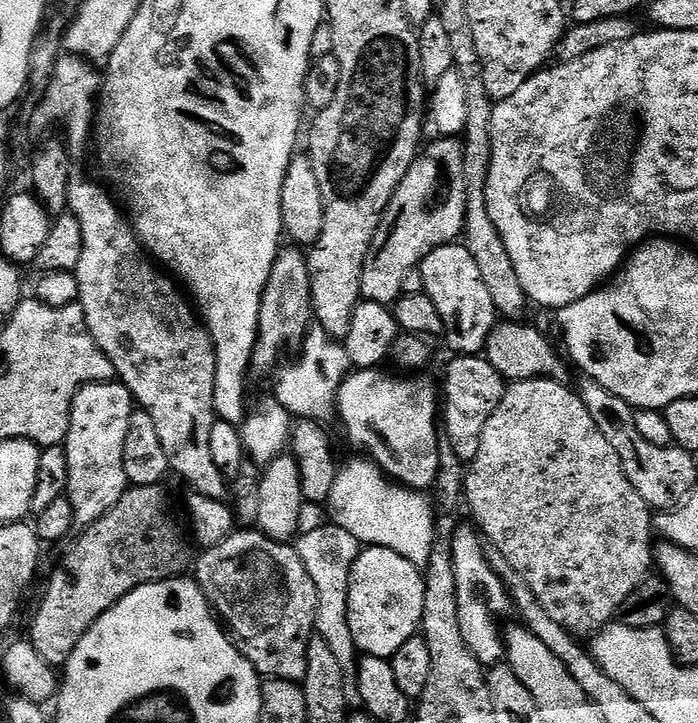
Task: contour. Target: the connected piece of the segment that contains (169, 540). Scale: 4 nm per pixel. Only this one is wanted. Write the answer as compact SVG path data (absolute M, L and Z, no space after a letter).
M158 484L129 487L128 491L122 494L118 506L114 506L105 516L87 525L81 531L84 533L71 541L72 549L61 558L60 568L53 570L52 577L40 596L40 605L32 616L30 641L46 663L51 666L67 664L78 642L82 642L86 630L90 630L90 626L94 626L94 622L98 622L98 618L102 618L106 610L113 608L138 586L153 584L159 580L174 580L185 575L188 544L180 533L179 522L172 520L172 500L166 489L167 487Z

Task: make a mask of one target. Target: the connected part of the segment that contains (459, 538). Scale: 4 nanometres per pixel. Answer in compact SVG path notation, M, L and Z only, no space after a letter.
M461 527L452 540L454 574L458 586L458 622L463 640L480 661L481 667L492 668L499 665L504 656L502 632L496 629L496 612L509 611L510 597L504 581L484 557L485 545L481 537L469 528Z

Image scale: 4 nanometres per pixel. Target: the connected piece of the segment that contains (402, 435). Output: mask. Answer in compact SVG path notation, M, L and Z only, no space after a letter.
M362 368L345 376L338 397L338 417L344 423L349 442L361 448L364 451L361 453L367 454L385 476L406 488L428 490L436 483L440 465L442 432L438 427L438 388L428 380L400 376L387 376L384 370L375 368Z

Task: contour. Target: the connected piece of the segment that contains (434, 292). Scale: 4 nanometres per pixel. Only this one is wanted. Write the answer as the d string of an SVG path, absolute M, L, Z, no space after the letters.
M460 242L443 244L424 257L419 270L425 294L430 302L434 302L438 314L442 314L443 339L448 340L453 353L462 356L481 355L490 334L497 326L498 313L494 298L490 298L490 290L486 290L486 282L482 282L482 274L478 271L470 250L466 250Z

